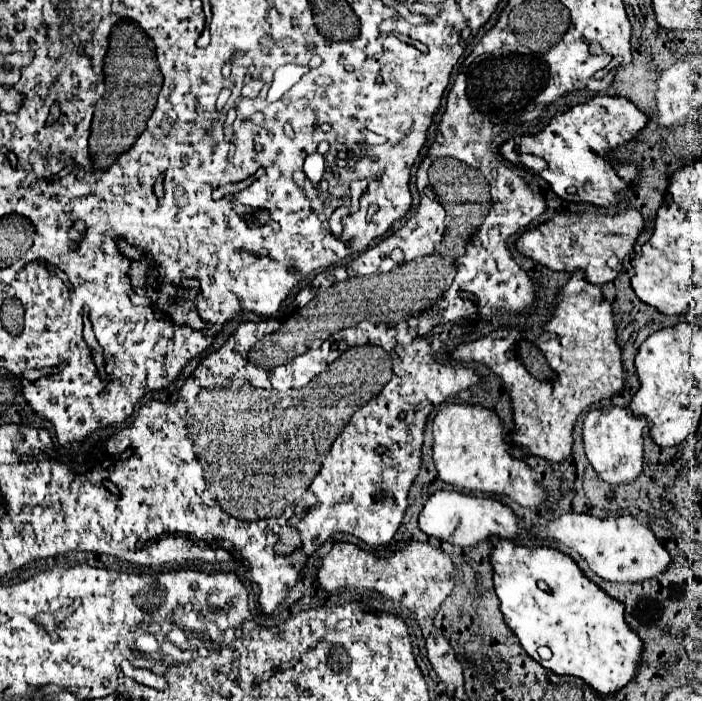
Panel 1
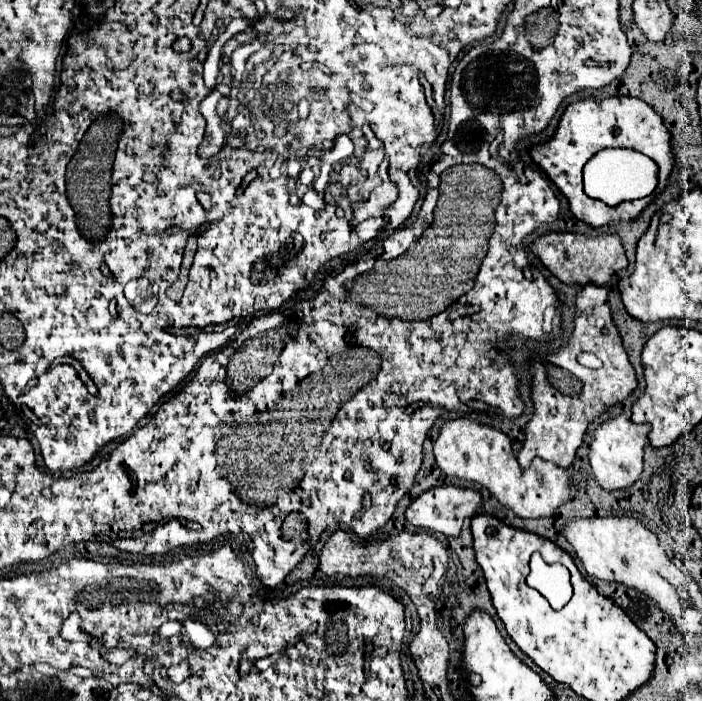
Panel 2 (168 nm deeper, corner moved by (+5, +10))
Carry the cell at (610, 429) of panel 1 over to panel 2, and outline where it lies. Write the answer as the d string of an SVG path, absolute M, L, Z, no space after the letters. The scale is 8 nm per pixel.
M616 416L596 428L594 442L590 446L590 466L596 482L604 490L626 490L640 478L642 454L648 440L648 432L650 432L648 424L638 426L624 416Z

